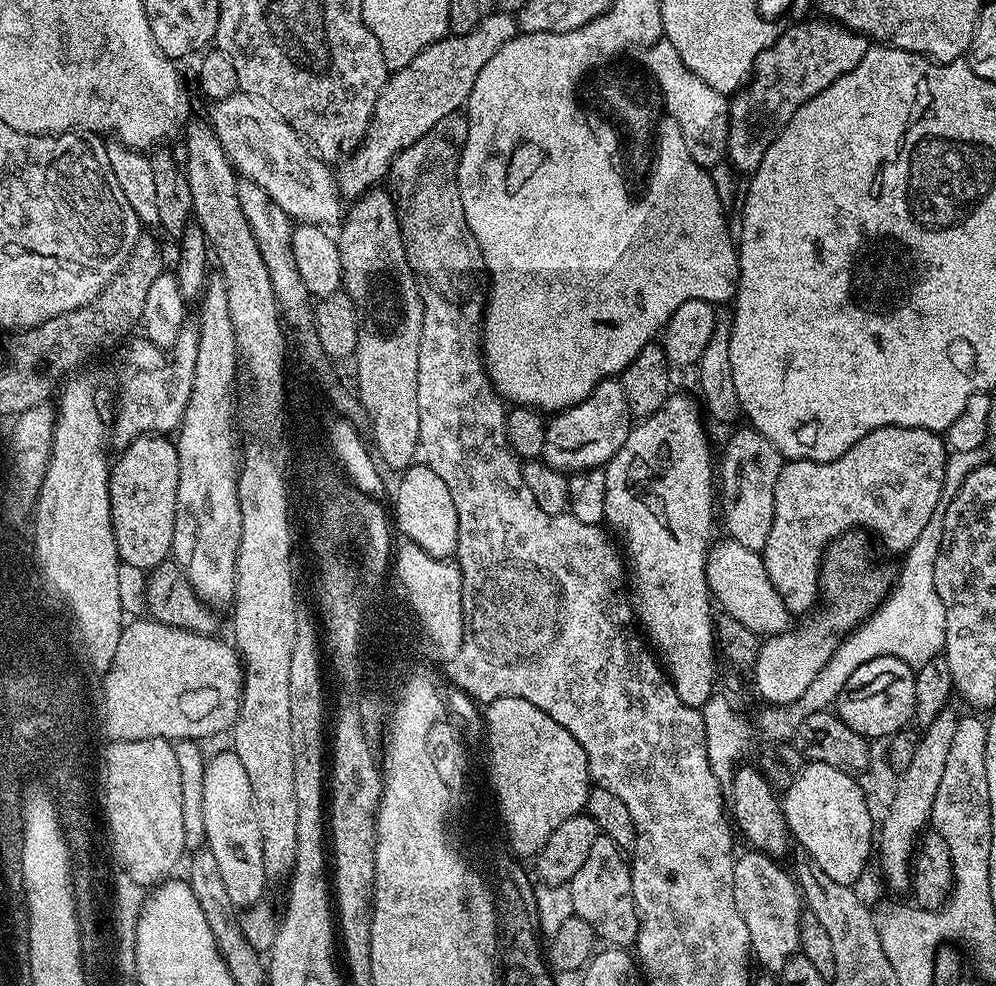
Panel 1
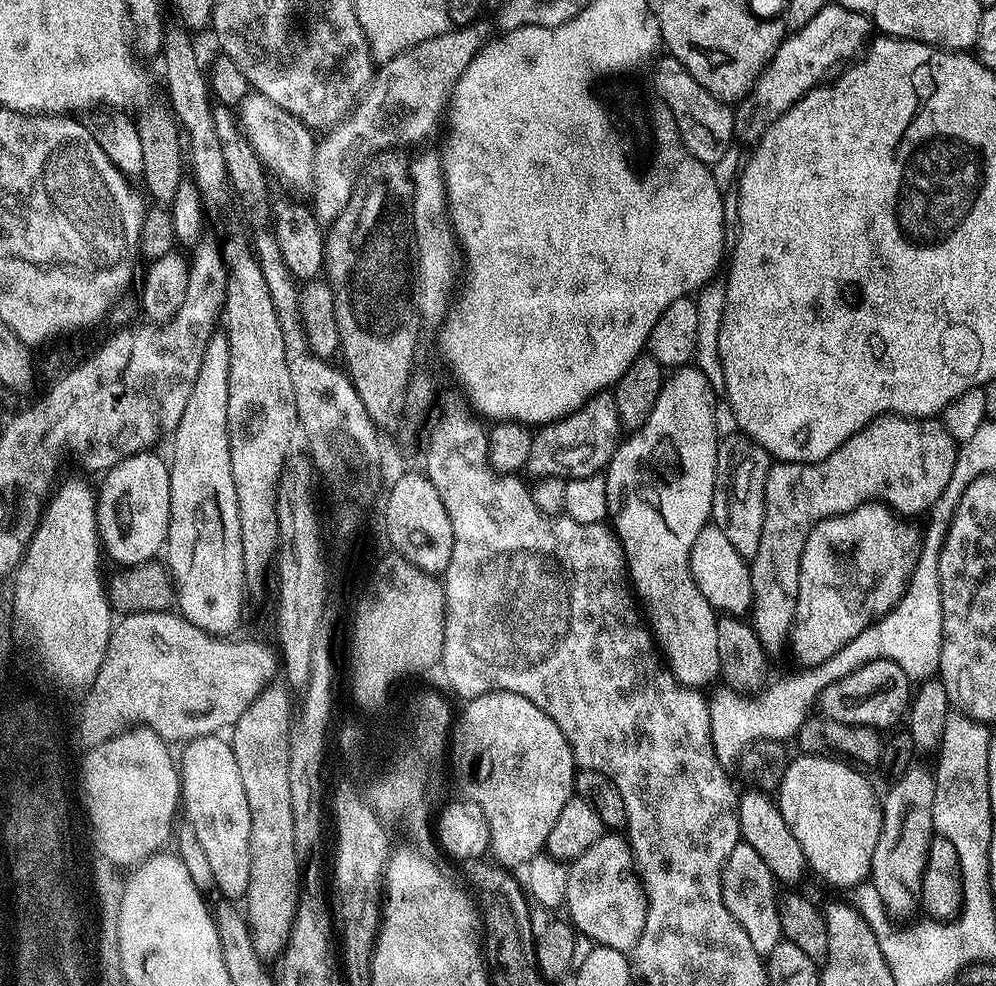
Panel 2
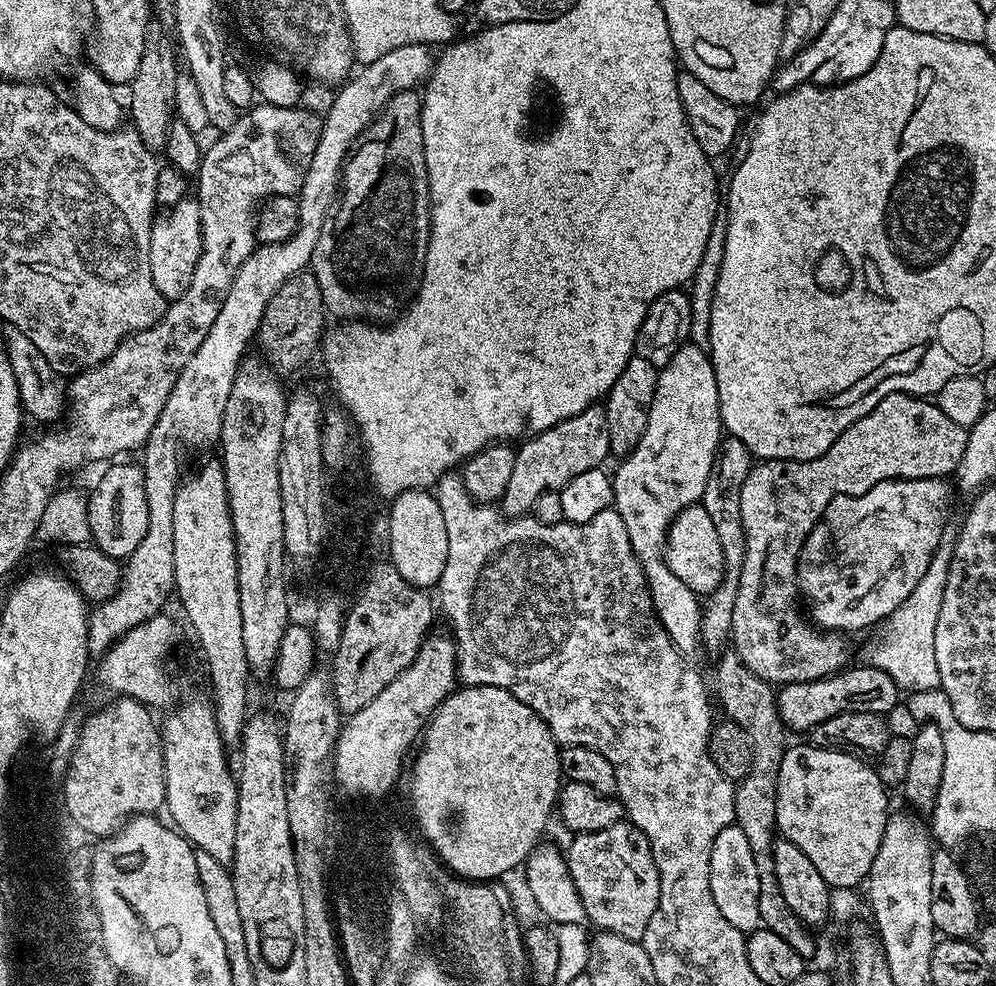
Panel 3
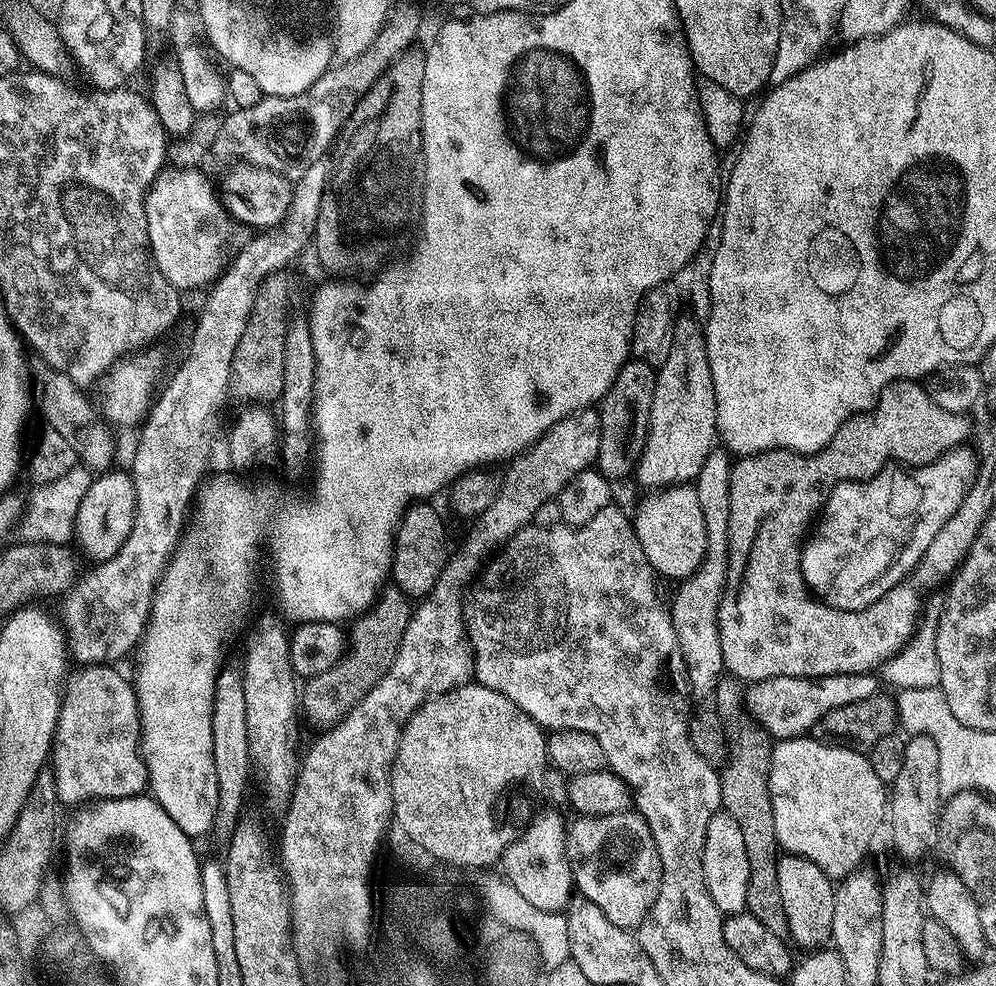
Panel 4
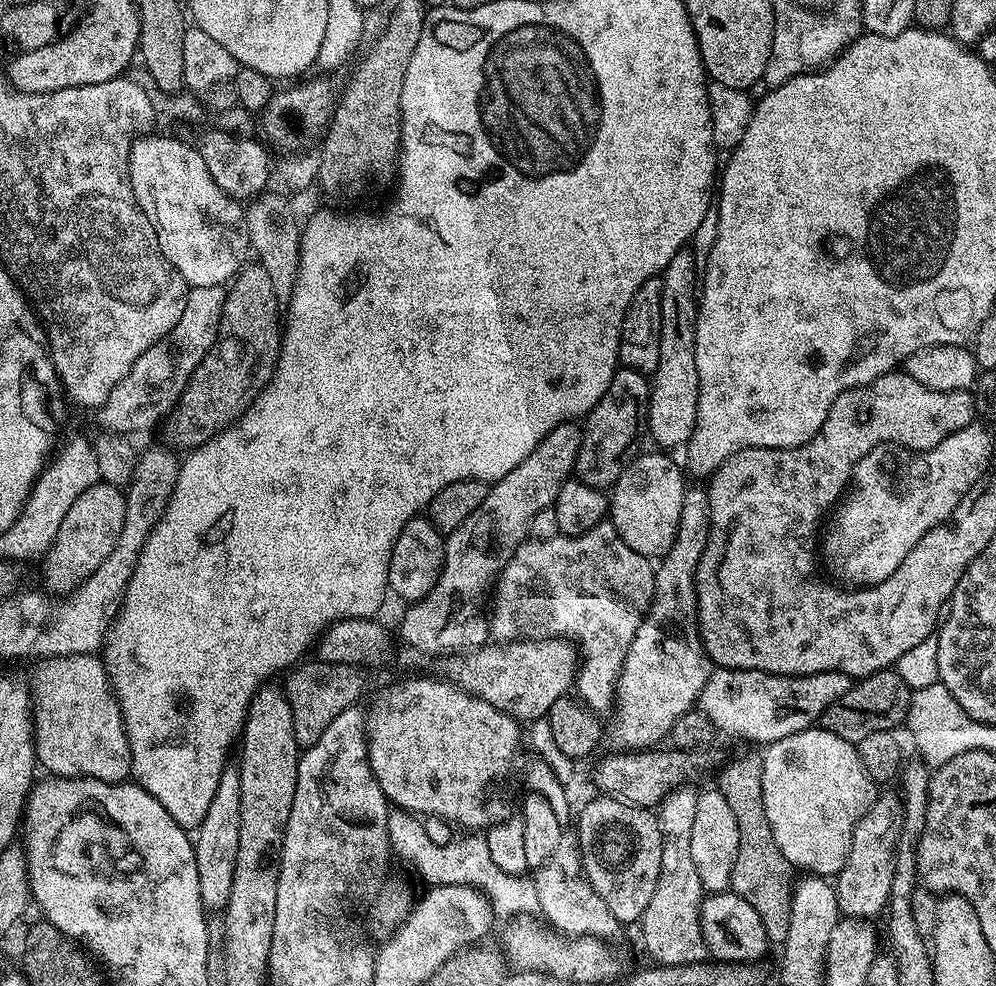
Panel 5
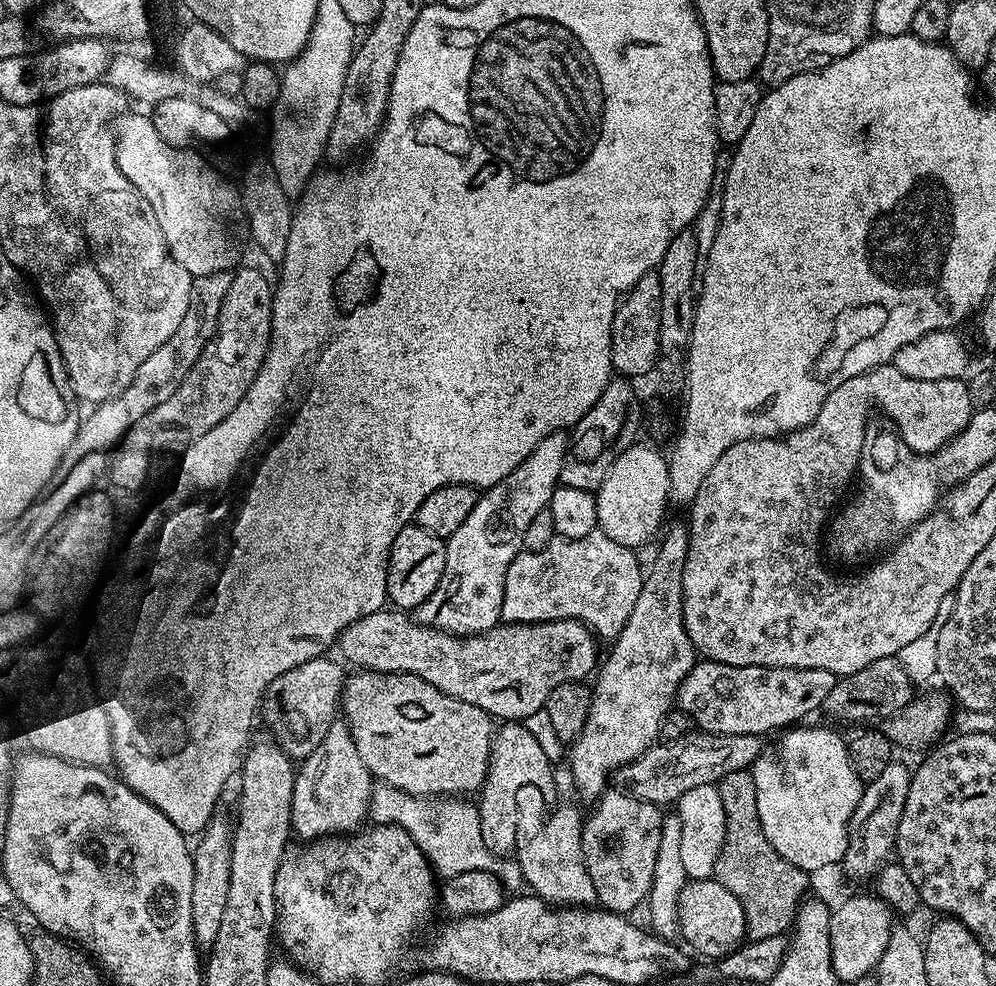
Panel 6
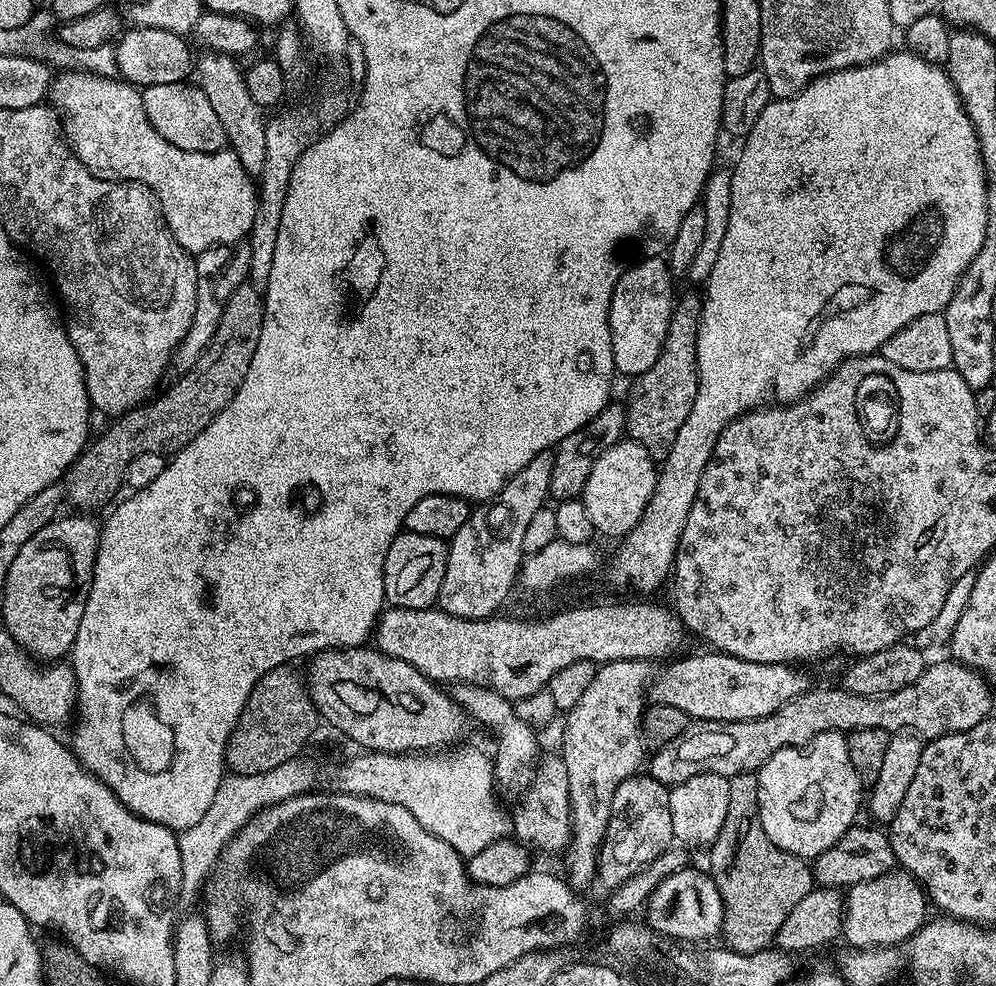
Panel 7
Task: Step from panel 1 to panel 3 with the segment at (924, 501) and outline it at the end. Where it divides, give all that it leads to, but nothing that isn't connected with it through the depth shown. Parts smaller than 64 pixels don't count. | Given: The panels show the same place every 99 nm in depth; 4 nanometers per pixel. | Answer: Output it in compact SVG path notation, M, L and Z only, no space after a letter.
M895 392L894 394L886 394L886 398L882 398L882 402L878 402L878 406L874 406L874 410L870 410L870 414L858 418L858 422L854 422L849 428L842 430L842 434L836 439L834 446L830 446L830 450L826 450L826 454L822 454L813 460L760 460L753 463L750 474L746 474L746 480L742 482L740 513L742 514L742 530L746 538L746 546L744 547L744 561L740 567L738 594L734 598L732 635L730 637L731 647L738 654L738 658L742 658L742 662L746 662L746 666L751 672L758 674L758 678L768 681L773 686L783 686L786 684L797 684L798 682L810 682L823 676L834 676L849 663L848 644L844 641L847 639L840 634L821 634L806 619L802 608L802 613L800 613L800 608L796 605L796 600L798 601L796 567L800 561L800 551L806 542L806 538L820 521L820 515L826 510L826 506L836 496L857 496L866 490L870 490L870 486L874 486L879 480L915 478L918 476L943 477L945 474L955 473L956 467L959 466L960 459L963 457L963 451L966 450L968 431L969 429L958 426L958 422L954 422L951 418L946 418L946 414L942 414L940 407L931 399L911 396L905 392Z

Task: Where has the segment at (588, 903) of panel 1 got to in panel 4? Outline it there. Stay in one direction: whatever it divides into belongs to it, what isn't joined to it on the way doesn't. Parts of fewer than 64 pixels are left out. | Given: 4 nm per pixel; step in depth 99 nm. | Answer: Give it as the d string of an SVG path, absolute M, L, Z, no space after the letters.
M629 810L601 816L577 815L575 819L567 825L567 852L575 891L583 899L594 902L614 926L639 929L658 898L658 886L662 882L658 846L646 818Z

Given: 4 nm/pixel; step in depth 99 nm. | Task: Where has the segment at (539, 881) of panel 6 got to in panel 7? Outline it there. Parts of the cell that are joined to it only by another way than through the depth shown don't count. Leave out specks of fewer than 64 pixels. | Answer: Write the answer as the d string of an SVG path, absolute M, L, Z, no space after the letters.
M563 755L548 756L535 765L536 773L528 784L528 793L516 808L514 834L521 844L540 852L563 853L572 837L572 815L570 814L570 782L566 778L566 762Z

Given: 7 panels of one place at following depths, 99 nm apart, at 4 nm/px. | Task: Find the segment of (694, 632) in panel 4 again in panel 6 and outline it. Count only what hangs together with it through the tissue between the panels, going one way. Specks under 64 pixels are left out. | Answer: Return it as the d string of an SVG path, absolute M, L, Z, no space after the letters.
M680 522L680 524L667 525L666 531L663 533L662 539L659 541L660 549L656 552L656 557L652 560L652 565L647 565L644 581L642 582L642 594L638 594L638 602L634 602L634 610L630 610L630 618L624 623L624 628L620 631L619 636L616 637L614 643L611 645L612 653L608 656L608 661L599 665L598 671L595 673L594 687L592 688L592 701L590 702L590 714L586 718L586 722L582 726L582 734L573 740L570 745L572 757L569 758L568 764L572 767L572 784L576 787L576 792L584 800L595 802L604 795L606 789L609 787L610 781L613 779L614 773L621 764L629 764L634 762L641 754L648 751L653 744L657 743L660 736L660 727L664 721L664 715L673 711L674 701L676 698L676 691L679 690L681 682L686 678L686 674L690 674L690 670L698 662L698 653L696 647L690 642L690 638L686 634L686 626L684 625L684 595L682 594L682 574L686 570L686 554L690 550L690 534L688 533L687 523Z

